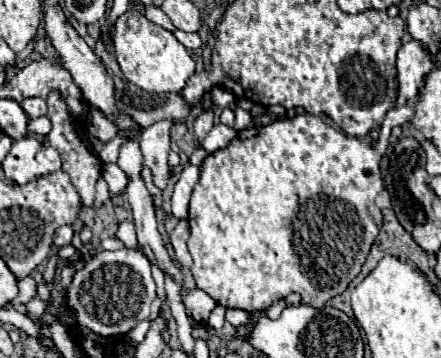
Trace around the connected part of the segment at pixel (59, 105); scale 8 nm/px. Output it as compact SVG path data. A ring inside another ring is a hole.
M54 90L54 92L48 94L46 102L48 102L48 114L46 114L46 116L48 116L50 122L52 122L52 130L44 136L44 144L54 146L54 148L58 150L58 154L60 154L60 158L62 158L62 170L70 176L70 182L74 184L76 192L80 194L80 202L82 202L84 206L92 206L92 202L94 202L94 186L96 186L96 182L98 182L98 178L100 178L102 162L100 162L100 158L88 148L88 144L80 138L80 134L82 134L82 130L84 130L84 122L76 120L76 118L70 114L70 110L68 110L68 106L66 106L62 94Z

